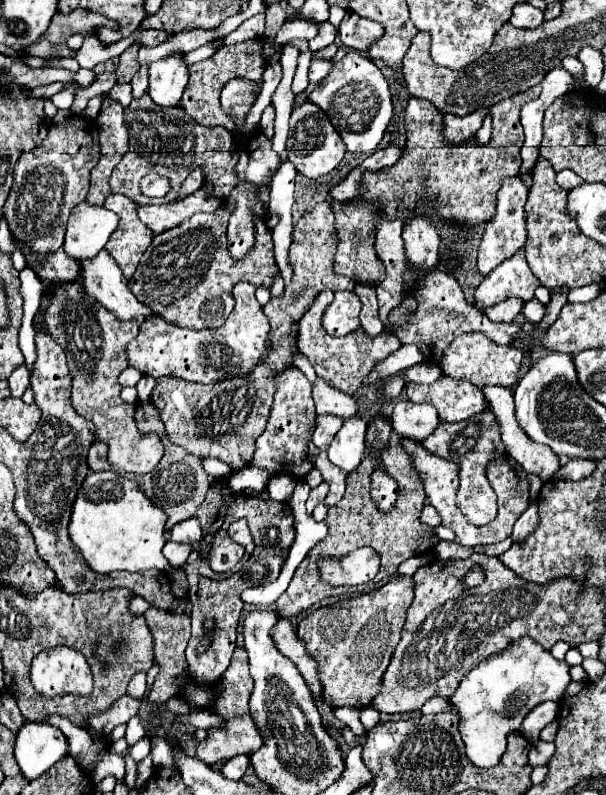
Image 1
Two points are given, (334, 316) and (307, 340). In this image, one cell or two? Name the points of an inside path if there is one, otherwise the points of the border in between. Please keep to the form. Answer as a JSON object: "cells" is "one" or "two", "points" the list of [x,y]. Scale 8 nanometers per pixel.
{"cells":"two","points":[[335,293],[332,304],[326,308],[322,316],[324,330],[330,336],[342,337],[347,336],[350,332],[354,332],[354,330],[360,327]]}

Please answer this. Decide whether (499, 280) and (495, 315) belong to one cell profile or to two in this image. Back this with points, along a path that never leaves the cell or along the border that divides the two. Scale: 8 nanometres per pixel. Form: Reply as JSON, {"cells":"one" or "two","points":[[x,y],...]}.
{"cells":"two","points":[[484,313],[490,306],[507,301],[511,297],[518,297],[525,301]]}

